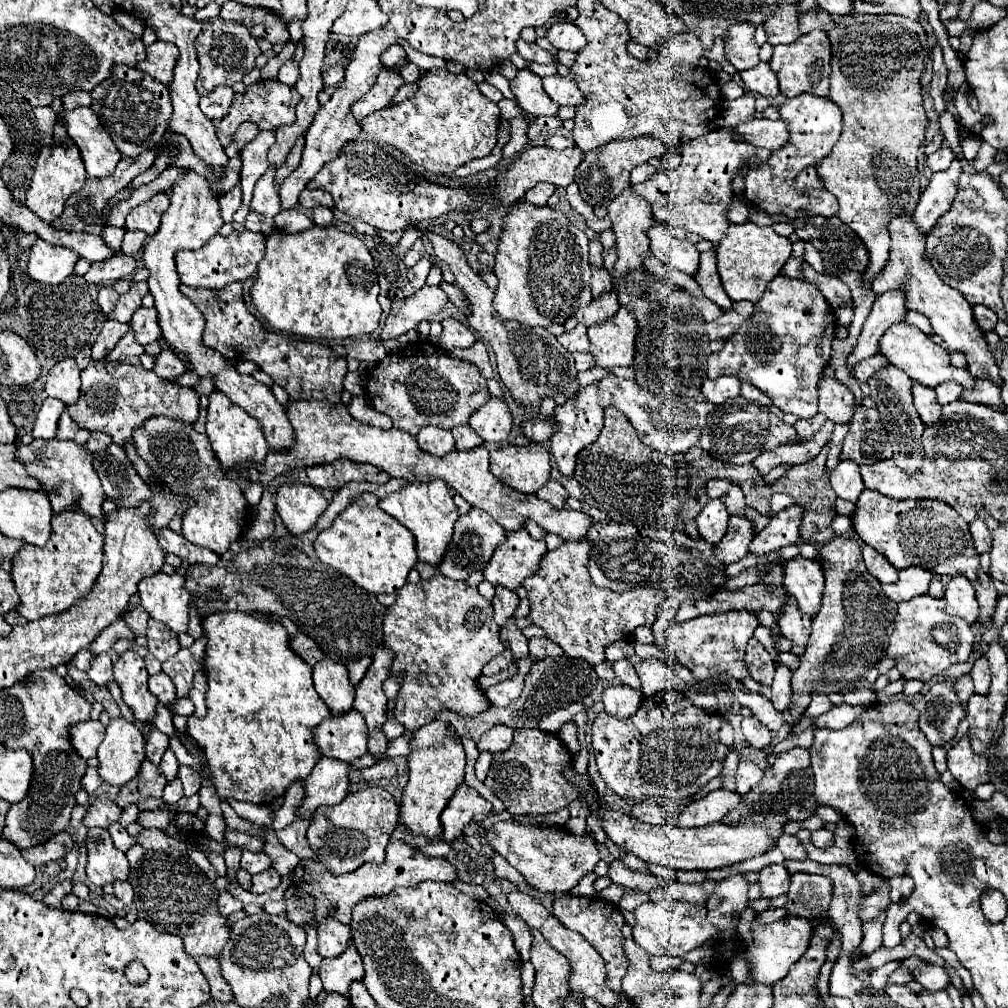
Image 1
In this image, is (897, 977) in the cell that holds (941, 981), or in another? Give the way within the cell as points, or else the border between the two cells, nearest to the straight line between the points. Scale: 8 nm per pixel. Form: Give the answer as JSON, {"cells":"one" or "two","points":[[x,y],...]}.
{"cells":"two","points":[[901,965],[903,965],[905,968],[908,968],[913,973],[915,981]]}

